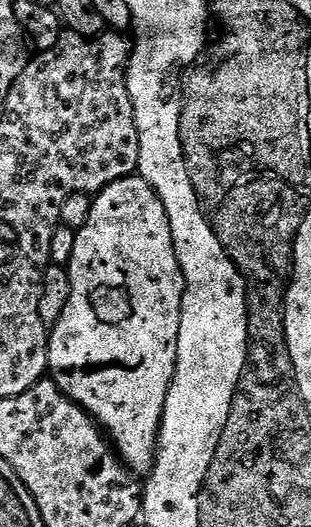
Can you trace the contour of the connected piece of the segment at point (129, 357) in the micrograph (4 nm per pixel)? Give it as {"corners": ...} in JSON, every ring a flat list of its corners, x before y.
{"corners":[[134,175,119,178,93,197,91,215,85,226,76,230,76,235,75,251,67,266,71,279,71,299,67,299,67,307,63,307,63,315,59,315,59,319,51,327,48,376,60,387,62,393,67,394,76,405,87,410,89,416,101,426,122,462,132,469,134,474,145,475,152,470,153,460,157,458,157,437,161,434,161,420,167,403,167,391,173,382,179,351,179,319,183,307,185,280,183,271,179,267,179,259,175,255,171,223,167,219,167,211,159,195,140,175]]}

